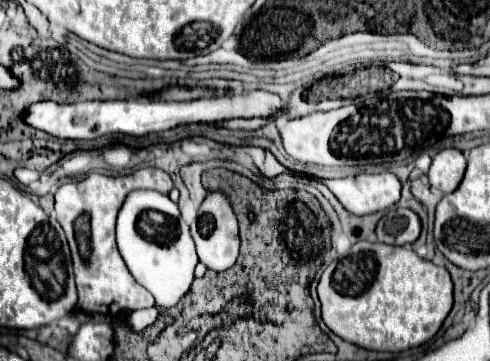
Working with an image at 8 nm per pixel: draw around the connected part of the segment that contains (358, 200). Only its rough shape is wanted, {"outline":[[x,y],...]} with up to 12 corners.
{"outline":[[394,173],[328,179],[354,215],[384,211],[400,199]]}

